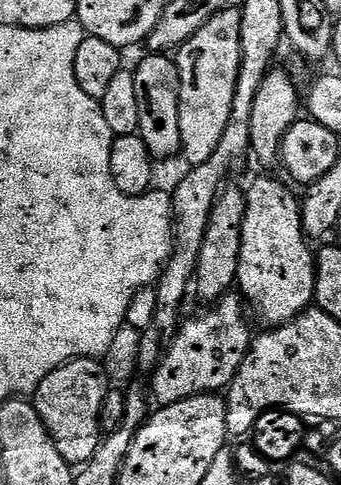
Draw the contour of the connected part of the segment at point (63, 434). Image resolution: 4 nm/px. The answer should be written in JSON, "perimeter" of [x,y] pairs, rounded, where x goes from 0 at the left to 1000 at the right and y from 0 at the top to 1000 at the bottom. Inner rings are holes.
{"perimeter":[[[273,738],[205,742],[179,759],[138,771],[138,779],[126,779],[103,810],[103,839],[120,856],[132,885],[152,899],[173,936],[185,936],[205,961],[258,957],[302,905],[296,847],[326,792],[308,777],[311,761],[296,761],[284,751],[293,748]]]}

